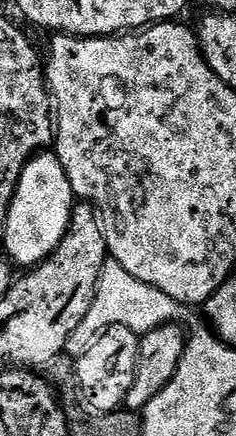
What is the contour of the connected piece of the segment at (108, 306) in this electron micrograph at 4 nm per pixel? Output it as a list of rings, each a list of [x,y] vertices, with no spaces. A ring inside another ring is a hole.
[[[107,262],[98,279],[98,288],[92,305],[88,309],[84,321],[80,321],[76,333],[72,333],[66,351],[69,354],[72,353],[71,356],[74,357],[81,355],[88,341],[97,339],[108,325],[124,325],[133,331],[145,333],[165,323],[175,322],[179,318],[178,311],[180,312],[180,304],[172,301],[172,297],[168,297],[168,293],[160,293],[160,289],[144,285],[144,281],[136,281],[136,277],[132,277],[132,273],[124,273],[124,269],[119,263]]]

